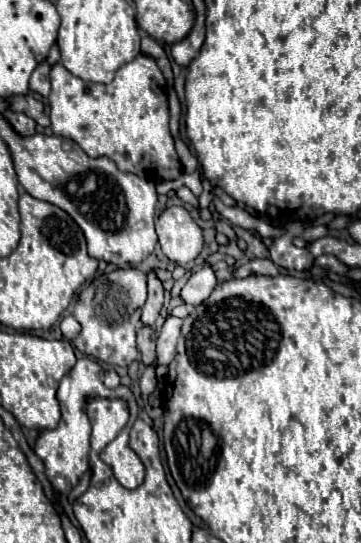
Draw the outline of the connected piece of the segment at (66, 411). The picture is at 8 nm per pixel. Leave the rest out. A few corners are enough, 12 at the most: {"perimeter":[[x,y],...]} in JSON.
{"perimeter":[[87,356],[57,388],[61,420],[41,430],[35,454],[51,486],[69,494],[89,468],[89,398],[121,398],[131,390],[105,388]]}

